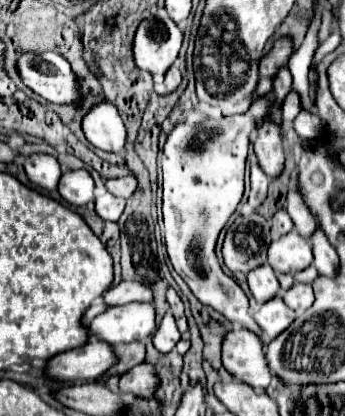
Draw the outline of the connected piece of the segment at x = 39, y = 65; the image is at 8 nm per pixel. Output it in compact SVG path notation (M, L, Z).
M23 53L17 59L23 83L49 103L73 103L79 95L77 79L69 63L59 53Z

